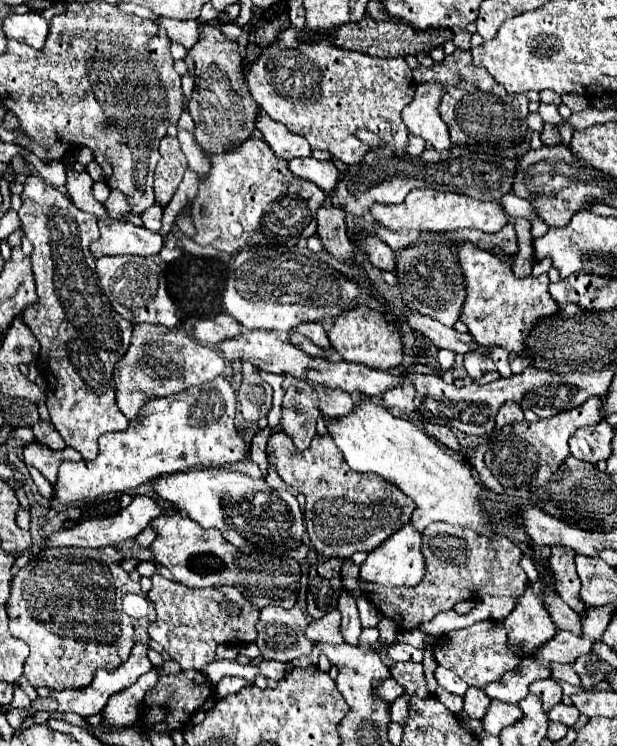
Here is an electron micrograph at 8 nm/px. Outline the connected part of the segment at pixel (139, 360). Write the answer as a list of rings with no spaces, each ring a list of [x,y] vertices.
[[[134,325],[134,335],[126,355],[114,367],[116,403],[128,417],[136,419],[142,403],[154,397],[170,397],[188,387],[198,387],[206,381],[214,381],[224,373],[224,359],[218,349],[200,345],[184,329],[166,329],[158,325]]]

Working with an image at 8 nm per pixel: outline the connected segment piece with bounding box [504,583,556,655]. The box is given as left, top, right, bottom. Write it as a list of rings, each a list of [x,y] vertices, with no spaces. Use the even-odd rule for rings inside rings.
[[[526,583],[526,593],[516,599],[514,609],[504,619],[504,627],[510,635],[510,645],[518,647],[524,655],[536,651],[556,633],[556,627],[542,599],[534,593],[532,583]]]

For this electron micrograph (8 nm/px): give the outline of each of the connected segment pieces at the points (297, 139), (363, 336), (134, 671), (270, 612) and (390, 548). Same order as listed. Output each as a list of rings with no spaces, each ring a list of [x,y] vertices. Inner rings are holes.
[[[258,113],[256,117],[256,129],[262,133],[268,147],[278,155],[280,159],[296,159],[296,157],[310,157],[310,145],[302,135],[296,135],[288,131],[282,123],[272,121],[266,113]]]
[[[360,305],[348,313],[342,313],[340,317],[334,319],[334,327],[328,333],[332,349],[344,359],[352,363],[362,363],[370,369],[386,371],[394,369],[402,363],[404,359],[404,349],[402,349],[402,335],[396,325],[388,323],[380,311],[374,311],[366,305]]]
[[[136,643],[134,649],[132,649],[132,653],[130,653],[130,657],[128,657],[128,661],[122,663],[122,665],[118,667],[118,671],[116,671],[116,669],[114,669],[114,671],[98,669],[96,675],[94,675],[94,679],[92,679],[92,683],[90,683],[90,687],[82,687],[82,689],[64,689],[64,691],[50,691],[50,695],[48,695],[46,699],[40,699],[40,705],[32,705],[32,709],[28,709],[26,713],[22,713],[22,715],[18,715],[18,713],[12,715],[12,713],[8,713],[8,723],[12,725],[12,729],[20,729],[20,723],[28,721],[28,719],[30,719],[30,713],[34,713],[34,711],[38,711],[38,709],[50,709],[50,711],[56,711],[56,713],[72,711],[72,713],[78,713],[80,717],[90,717],[90,715],[100,713],[100,711],[104,709],[104,705],[108,703],[110,695],[114,695],[114,693],[118,693],[118,691],[130,687],[132,683],[138,681],[140,675],[144,675],[144,673],[148,673],[148,671],[152,669],[152,663],[150,663],[146,651],[148,651],[148,645]]]
[[[272,605],[260,609],[260,617],[256,623],[256,645],[260,647],[262,657],[290,663],[296,657],[308,655],[314,643],[310,643],[304,635],[306,625],[308,617],[298,605],[294,605],[292,609]]]
[[[410,523],[402,529],[398,529],[390,539],[386,539],[386,543],[382,543],[382,547],[374,549],[368,553],[366,563],[360,565],[360,573],[358,579],[366,581],[366,583],[378,583],[378,585],[386,585],[386,587],[414,587],[420,583],[422,575],[424,575],[424,563],[422,563],[422,555],[420,555],[420,533],[414,531],[414,527],[410,527]]]

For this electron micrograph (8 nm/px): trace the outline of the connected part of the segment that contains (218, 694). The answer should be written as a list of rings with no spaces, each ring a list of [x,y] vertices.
[[[224,677],[224,679],[216,685],[216,689],[214,689],[214,697],[212,697],[210,701],[214,701],[214,699],[222,699],[222,697],[232,695],[232,693],[238,693],[242,687],[250,687],[250,685],[254,685],[254,683],[250,683],[250,681],[242,679],[242,677]]]

